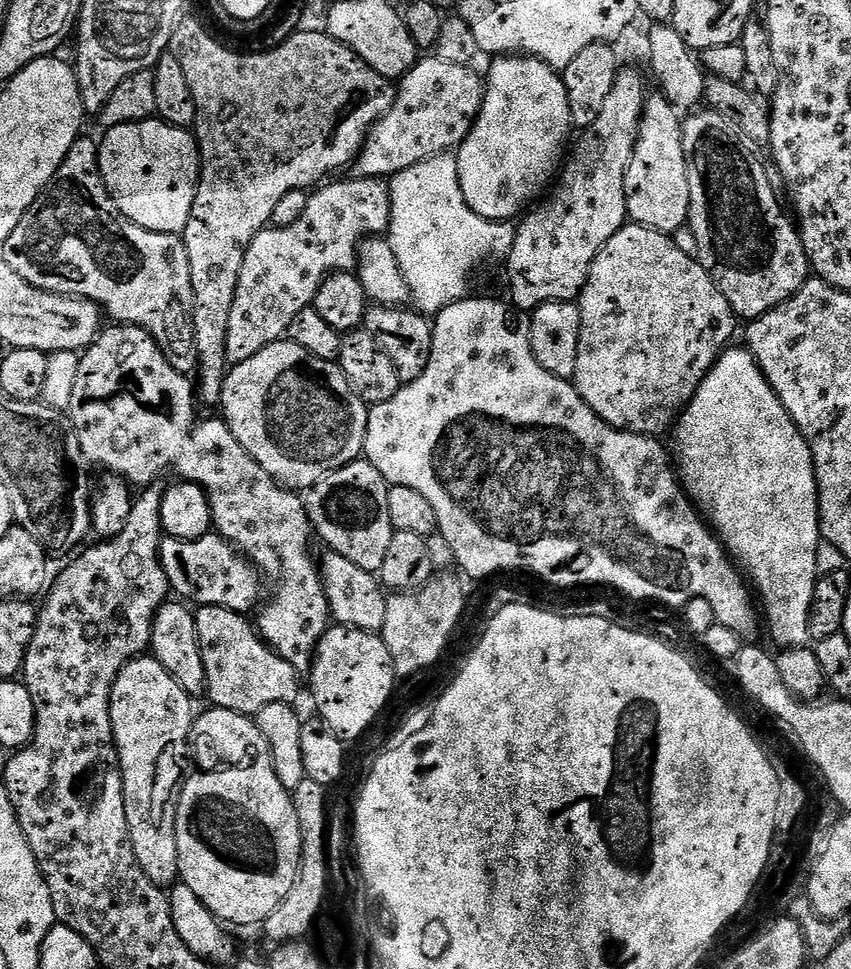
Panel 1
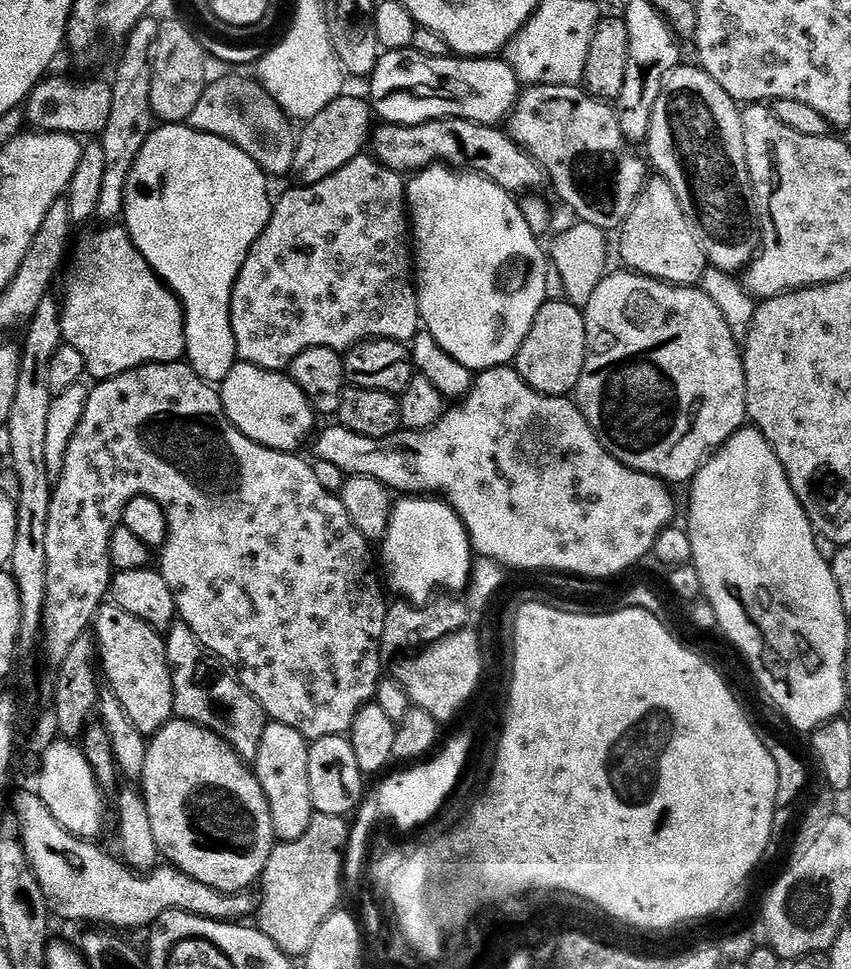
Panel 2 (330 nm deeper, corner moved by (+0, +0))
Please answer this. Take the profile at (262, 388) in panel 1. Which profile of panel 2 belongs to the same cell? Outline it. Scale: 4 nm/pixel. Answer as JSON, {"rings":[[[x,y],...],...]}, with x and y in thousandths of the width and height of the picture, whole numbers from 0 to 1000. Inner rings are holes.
{"rings":[[[280,374],[273,379],[270,386],[266,386],[256,404],[273,439],[284,444],[289,452],[308,460],[328,466],[347,467],[356,460],[357,453],[368,449],[367,441],[374,434],[373,426],[342,387]]]}

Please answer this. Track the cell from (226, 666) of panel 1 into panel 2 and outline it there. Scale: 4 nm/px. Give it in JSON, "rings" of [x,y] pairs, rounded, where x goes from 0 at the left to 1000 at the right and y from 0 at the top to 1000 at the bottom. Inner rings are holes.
{"rings":[[[203,643],[196,649],[193,666],[202,692],[206,738],[210,742],[236,747],[242,753],[260,760],[282,779],[283,784],[300,785],[313,746],[304,724],[283,708],[281,701],[260,682],[240,672],[233,658],[228,658],[223,646]]]}

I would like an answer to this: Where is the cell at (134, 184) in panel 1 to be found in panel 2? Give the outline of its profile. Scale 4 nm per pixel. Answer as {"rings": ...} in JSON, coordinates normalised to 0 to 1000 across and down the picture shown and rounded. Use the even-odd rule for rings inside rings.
{"rings":[[[220,126],[189,127],[180,131],[148,188],[145,230],[155,249],[161,254],[168,253],[174,273],[212,310],[216,318],[220,375],[250,398],[262,396],[266,386],[280,375],[273,340],[273,300],[289,270],[289,262],[294,262],[320,224],[322,206],[315,203],[315,188],[309,174],[280,151],[251,138],[235,137]],[[216,255],[226,257],[216,260]]]}

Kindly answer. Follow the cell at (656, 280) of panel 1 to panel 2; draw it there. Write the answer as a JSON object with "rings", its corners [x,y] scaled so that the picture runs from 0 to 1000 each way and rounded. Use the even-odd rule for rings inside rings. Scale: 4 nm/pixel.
{"rings":[[[741,279],[716,280],[707,291],[703,291],[703,299],[693,303],[693,312],[685,315],[684,321],[689,332],[689,349],[691,350],[691,368],[684,382],[684,390],[675,406],[682,418],[682,425],[689,436],[703,448],[703,452],[712,460],[726,477],[740,481],[751,487],[771,491],[786,502],[807,501],[818,492],[820,485],[854,456],[868,442],[875,441],[879,433],[877,419],[877,386],[871,356],[858,343],[853,329],[837,308],[827,302],[823,295],[800,295],[780,293],[763,285],[752,285]]]}

